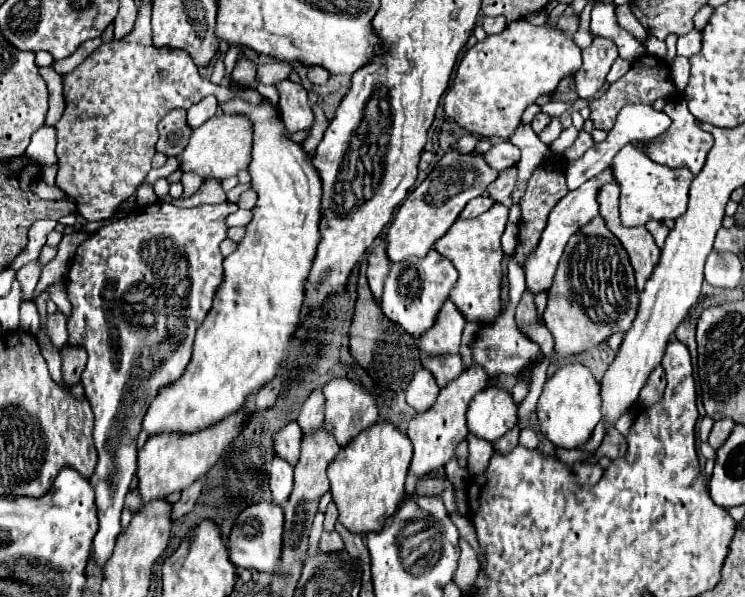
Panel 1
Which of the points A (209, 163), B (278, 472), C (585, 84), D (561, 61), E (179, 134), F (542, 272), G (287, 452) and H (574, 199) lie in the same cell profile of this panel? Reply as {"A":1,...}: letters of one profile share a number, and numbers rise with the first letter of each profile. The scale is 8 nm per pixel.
{"A":1,"B":2,"C":3,"D":4,"E":5,"F":6,"G":7,"H":6}

